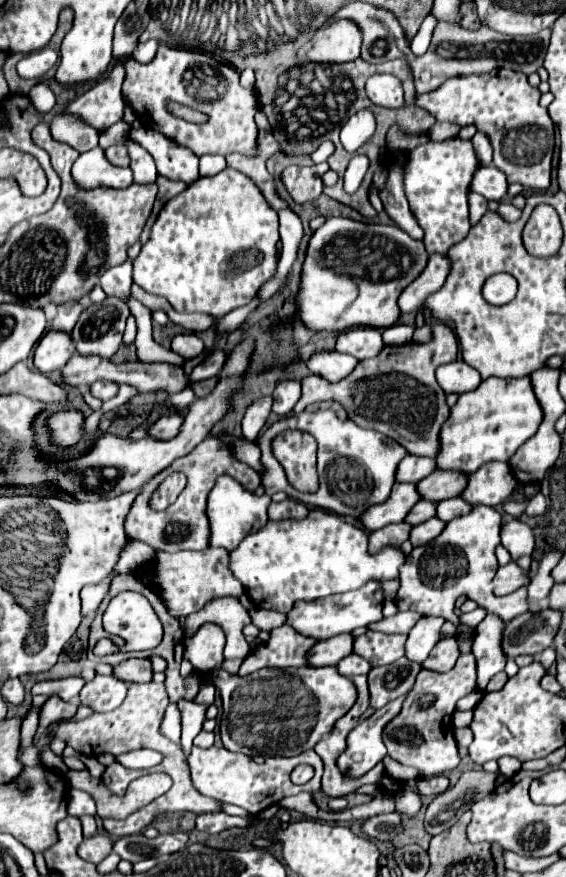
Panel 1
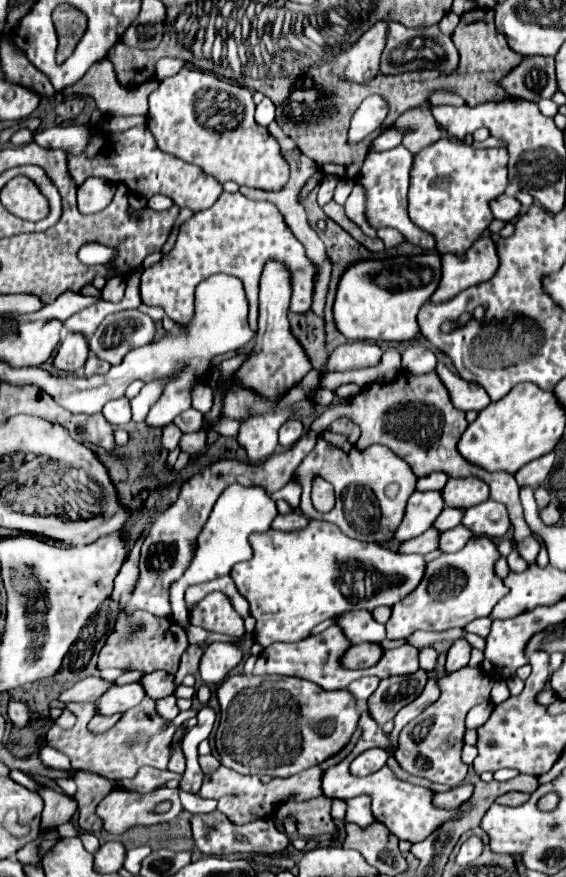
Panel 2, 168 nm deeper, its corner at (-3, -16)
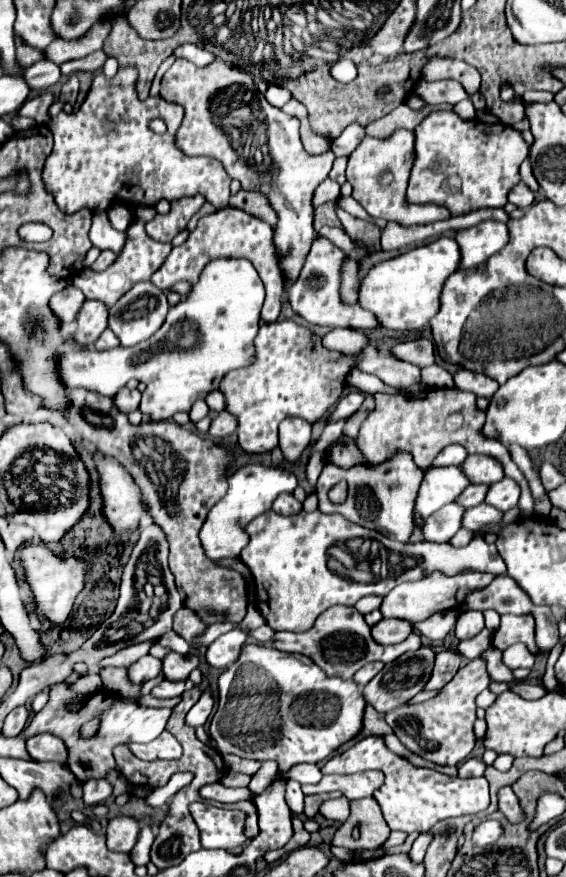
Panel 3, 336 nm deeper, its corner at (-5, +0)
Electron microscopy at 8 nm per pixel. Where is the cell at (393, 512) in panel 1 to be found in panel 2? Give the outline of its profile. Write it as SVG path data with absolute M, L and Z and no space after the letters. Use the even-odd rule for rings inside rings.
M414 492L406 504L406 514L394 532L394 540L404 542L426 532L436 516L444 510L440 492Z

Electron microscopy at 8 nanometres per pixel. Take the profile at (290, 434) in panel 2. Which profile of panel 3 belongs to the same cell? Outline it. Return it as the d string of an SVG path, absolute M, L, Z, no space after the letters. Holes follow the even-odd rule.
M286 418L280 424L280 450L286 462L294 464L310 444L312 426L300 418Z

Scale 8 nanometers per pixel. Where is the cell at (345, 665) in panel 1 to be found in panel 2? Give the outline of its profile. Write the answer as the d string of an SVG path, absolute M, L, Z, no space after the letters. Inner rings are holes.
M366 676L366 678L360 678L360 680L354 680L348 690L350 694L356 698L356 700L368 700L368 696L378 688L378 678L376 676Z

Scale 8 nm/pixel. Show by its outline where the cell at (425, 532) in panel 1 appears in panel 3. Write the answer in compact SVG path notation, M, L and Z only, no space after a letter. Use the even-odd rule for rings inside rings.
M482 502L476 508L468 508L464 514L464 528L478 532L484 526L496 526L500 520L504 518L504 512L500 512L498 508L492 508L490 504Z

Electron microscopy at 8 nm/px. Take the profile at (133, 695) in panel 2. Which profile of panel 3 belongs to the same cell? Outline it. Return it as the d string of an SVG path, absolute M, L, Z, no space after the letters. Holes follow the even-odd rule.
M150 654L142 656L136 664L132 664L128 668L128 676L134 684L142 684L142 682L146 682L150 678L156 678L160 674L160 664L162 664L160 658L154 658Z

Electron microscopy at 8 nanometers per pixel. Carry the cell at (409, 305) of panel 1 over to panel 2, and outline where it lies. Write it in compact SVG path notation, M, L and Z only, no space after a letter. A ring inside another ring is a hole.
M480 236L462 258L442 256L442 278L430 302L446 302L462 290L486 282L498 270L498 256L490 236Z

